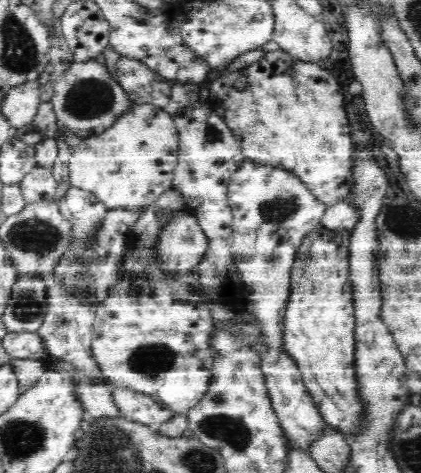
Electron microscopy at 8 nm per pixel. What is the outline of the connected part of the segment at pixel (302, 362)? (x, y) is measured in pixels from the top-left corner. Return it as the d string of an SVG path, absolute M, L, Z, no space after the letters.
M353 193L350 198L344 199L332 206L327 206L326 212L322 217L321 224L317 226L312 234L309 234L302 245L300 246L297 254L297 258L292 268L292 296L290 296L290 306L286 310L286 350L290 350L290 354L294 354L294 360L298 363L298 367L302 370L302 377L304 377L306 388L309 393L313 395L314 402L317 403L318 408L321 410L322 416L330 427L334 430L340 431L346 438L364 437L368 433L369 428L369 410L372 406L369 406L368 399L365 398L364 394L361 394L360 379L358 375L358 362L356 360L356 318L354 318L354 298L352 298L352 292L350 290L344 290L346 282L348 282L348 276L350 276L350 264L349 264L349 253L352 252L354 230L357 229L357 224L361 221L361 207L357 206L353 202Z

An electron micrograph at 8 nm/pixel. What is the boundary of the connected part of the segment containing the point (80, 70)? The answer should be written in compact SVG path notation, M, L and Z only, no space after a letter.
M96 58L84 62L74 61L56 82L54 92L50 102L56 117L54 137L63 142L72 136L85 139L102 134L136 105L119 80L112 76L105 64L98 63Z

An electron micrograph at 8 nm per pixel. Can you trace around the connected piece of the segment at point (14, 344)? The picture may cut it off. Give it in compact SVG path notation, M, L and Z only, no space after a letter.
M10 332L1 340L2 346L13 359L39 361L48 355L44 339L36 332Z

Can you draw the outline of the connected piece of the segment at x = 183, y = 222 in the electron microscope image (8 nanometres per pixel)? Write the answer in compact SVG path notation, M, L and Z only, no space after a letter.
M194 216L177 218L177 221L174 221L169 228L170 230L162 234L162 250L160 250L162 258L166 258L166 266L170 266L170 272L194 270L208 252L208 244L210 244L208 235L200 230L201 226L194 220Z

